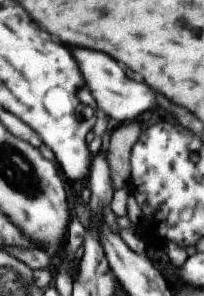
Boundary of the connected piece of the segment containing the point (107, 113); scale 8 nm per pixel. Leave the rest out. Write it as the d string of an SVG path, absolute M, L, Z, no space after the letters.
M71 49L71 53L79 65L85 85L89 87L93 99L97 101L100 114L104 115L112 126L131 122L133 119L137 119L141 113L155 109L155 105L157 105L155 93L149 87L145 87L143 83L127 79L123 69L107 55L95 53L95 51L85 51L85 49Z

